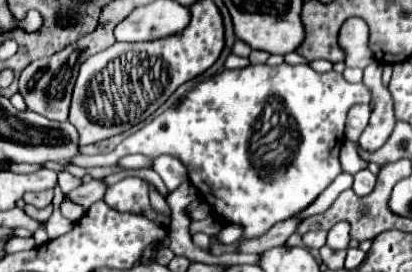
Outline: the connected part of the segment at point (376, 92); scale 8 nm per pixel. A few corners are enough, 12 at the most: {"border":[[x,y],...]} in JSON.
{"border":[[373,62],[363,84],[373,94],[359,144],[369,152],[389,140],[395,126],[393,98]]}

